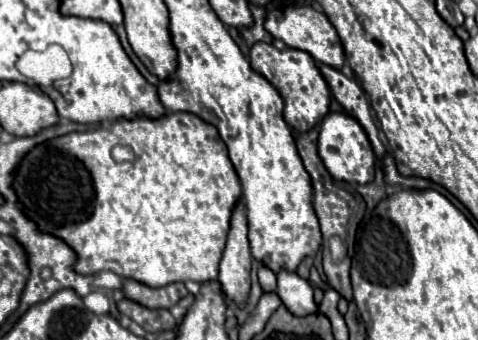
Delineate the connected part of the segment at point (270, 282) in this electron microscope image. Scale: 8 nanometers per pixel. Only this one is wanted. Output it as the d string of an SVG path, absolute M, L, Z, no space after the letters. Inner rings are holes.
M260 267L258 279L260 279L260 287L262 287L264 293L274 293L276 291L276 275L272 271L268 271L266 267Z

